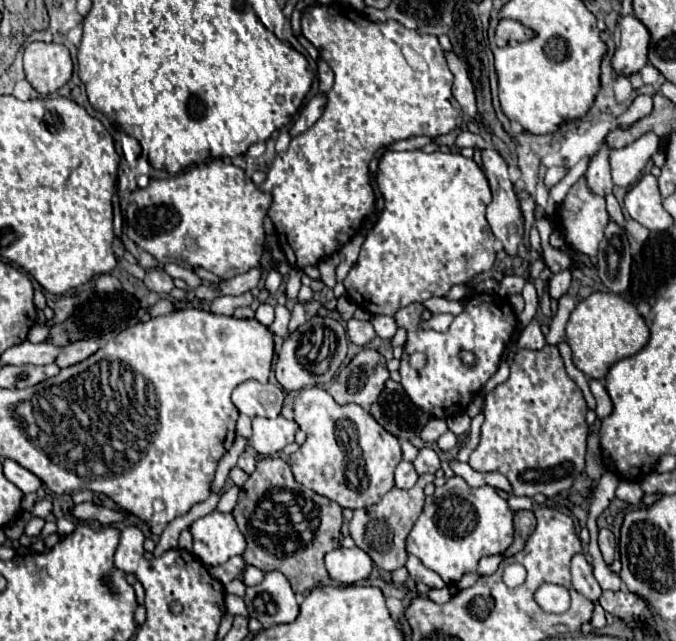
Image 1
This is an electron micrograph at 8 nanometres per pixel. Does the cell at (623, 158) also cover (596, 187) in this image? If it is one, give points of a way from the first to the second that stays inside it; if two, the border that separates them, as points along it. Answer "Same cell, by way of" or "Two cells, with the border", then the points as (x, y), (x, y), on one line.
Two cells, with the border (610, 150), (608, 159), (610, 173), (615, 188)

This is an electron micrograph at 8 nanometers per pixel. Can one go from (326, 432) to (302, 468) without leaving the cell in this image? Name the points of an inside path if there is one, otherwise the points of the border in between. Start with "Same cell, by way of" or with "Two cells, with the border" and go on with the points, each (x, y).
Same cell, by way of (320, 451)

